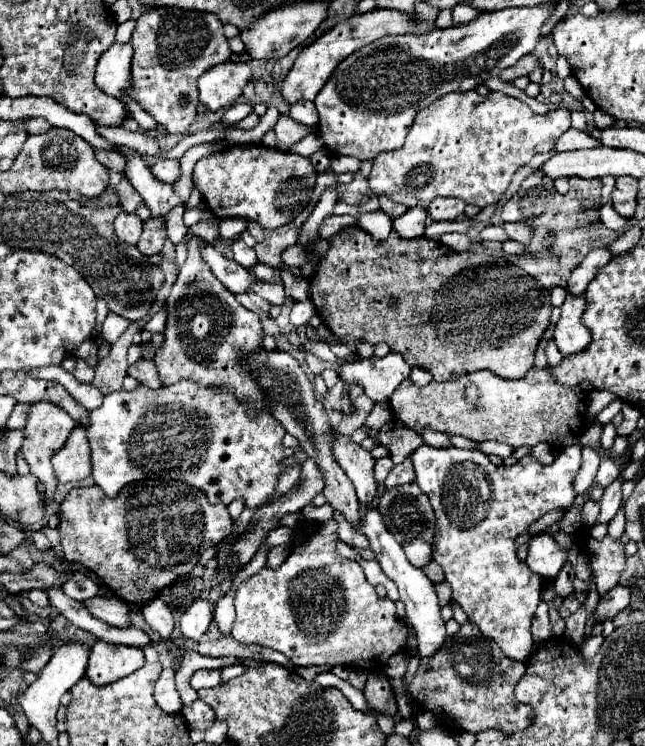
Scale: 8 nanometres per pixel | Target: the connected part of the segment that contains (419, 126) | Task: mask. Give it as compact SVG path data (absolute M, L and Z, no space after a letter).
M477 91L447 95L417 113L415 123L401 149L379 153L369 175L369 189L377 197L385 195L409 209L417 205L427 209L435 197L457 197L469 205L477 205L483 209L503 197L513 173L521 165L531 161L531 157L535 157L537 153L551 151L555 141L569 127L571 111L565 107L557 107L545 115L537 115L519 99L507 97L503 93L489 93L485 97L481 97Z

